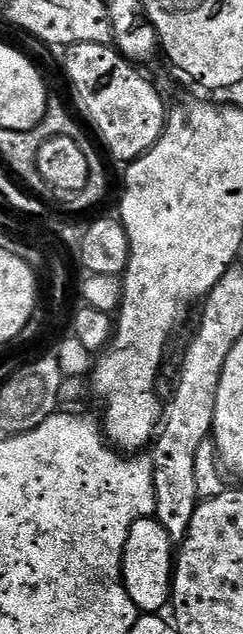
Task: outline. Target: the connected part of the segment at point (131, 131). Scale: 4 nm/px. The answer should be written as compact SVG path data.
M73 44L66 52L67 61L63 68L67 71L67 80L71 83L72 94L75 95L74 107L77 112L79 107L78 115L85 121L86 127L99 135L98 143L102 151L108 157L111 155L113 159L120 160L120 165L123 166L142 158L162 138L163 131L167 128L169 108L168 105L163 105L162 94L135 69L138 67L132 61L121 55L111 44Z

